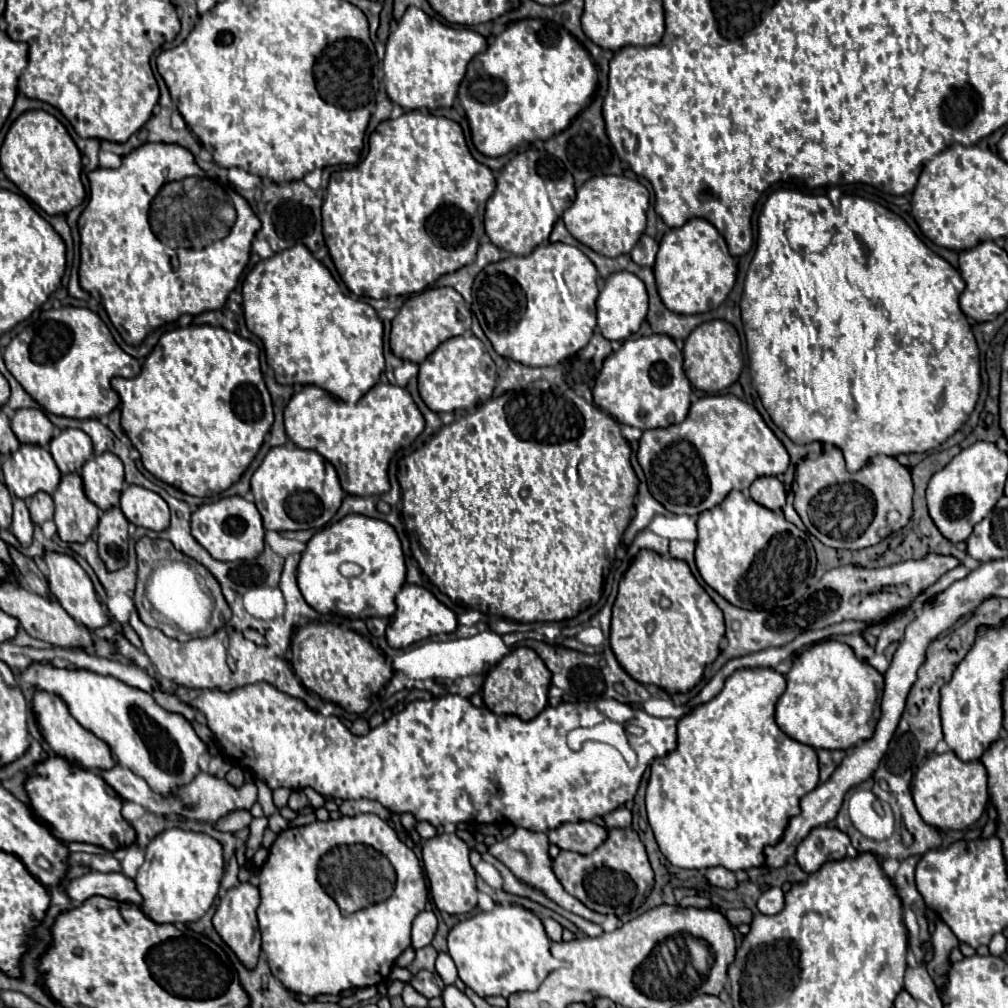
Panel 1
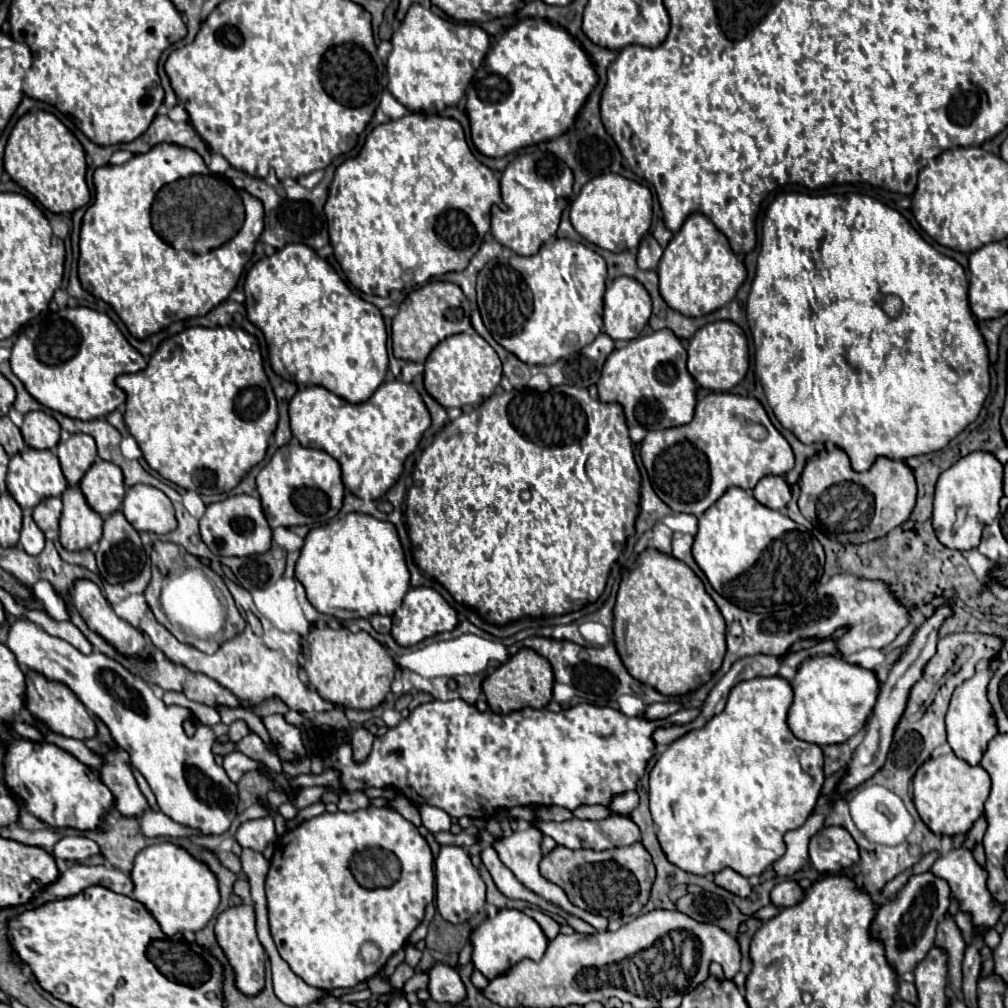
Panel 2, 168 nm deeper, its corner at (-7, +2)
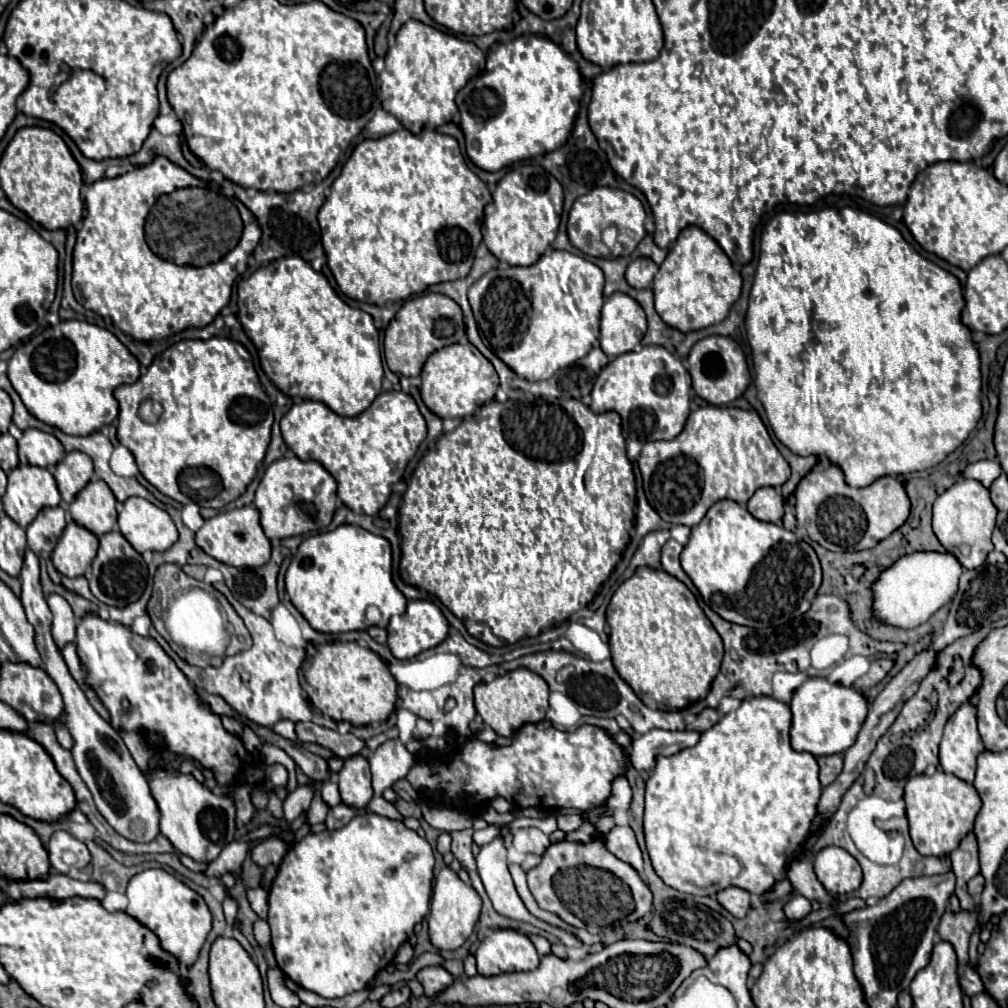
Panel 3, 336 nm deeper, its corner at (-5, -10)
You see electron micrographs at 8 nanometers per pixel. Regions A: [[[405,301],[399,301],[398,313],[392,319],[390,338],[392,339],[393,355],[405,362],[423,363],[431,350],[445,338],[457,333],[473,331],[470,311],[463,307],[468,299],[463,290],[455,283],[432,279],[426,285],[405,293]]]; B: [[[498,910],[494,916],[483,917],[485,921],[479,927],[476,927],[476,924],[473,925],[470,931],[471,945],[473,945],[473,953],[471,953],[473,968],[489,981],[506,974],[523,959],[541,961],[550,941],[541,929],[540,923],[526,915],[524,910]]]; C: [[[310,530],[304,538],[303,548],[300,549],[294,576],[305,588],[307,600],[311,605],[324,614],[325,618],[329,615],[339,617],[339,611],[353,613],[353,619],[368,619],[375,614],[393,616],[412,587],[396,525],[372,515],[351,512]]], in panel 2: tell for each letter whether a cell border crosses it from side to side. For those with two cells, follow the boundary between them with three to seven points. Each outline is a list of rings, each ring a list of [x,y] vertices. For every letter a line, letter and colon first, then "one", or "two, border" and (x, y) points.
A: one
B: one
C: one

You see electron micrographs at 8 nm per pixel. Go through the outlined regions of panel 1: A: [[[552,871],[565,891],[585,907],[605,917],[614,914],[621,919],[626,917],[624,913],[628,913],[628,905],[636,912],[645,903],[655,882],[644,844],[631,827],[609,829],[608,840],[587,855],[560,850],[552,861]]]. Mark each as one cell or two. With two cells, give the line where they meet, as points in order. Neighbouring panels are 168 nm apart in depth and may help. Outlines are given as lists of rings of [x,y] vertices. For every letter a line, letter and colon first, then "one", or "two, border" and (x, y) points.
A: one

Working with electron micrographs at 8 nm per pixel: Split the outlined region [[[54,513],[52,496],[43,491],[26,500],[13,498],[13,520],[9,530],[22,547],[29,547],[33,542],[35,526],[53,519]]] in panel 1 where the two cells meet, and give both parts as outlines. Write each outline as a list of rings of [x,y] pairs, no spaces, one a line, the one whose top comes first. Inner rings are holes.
[[[39,491],[33,497],[26,499],[25,502],[35,526],[41,526],[45,521],[53,519],[55,504],[51,494]]]
[[[13,498],[13,520],[9,530],[22,547],[32,544],[35,523],[32,522],[28,506],[23,499]]]

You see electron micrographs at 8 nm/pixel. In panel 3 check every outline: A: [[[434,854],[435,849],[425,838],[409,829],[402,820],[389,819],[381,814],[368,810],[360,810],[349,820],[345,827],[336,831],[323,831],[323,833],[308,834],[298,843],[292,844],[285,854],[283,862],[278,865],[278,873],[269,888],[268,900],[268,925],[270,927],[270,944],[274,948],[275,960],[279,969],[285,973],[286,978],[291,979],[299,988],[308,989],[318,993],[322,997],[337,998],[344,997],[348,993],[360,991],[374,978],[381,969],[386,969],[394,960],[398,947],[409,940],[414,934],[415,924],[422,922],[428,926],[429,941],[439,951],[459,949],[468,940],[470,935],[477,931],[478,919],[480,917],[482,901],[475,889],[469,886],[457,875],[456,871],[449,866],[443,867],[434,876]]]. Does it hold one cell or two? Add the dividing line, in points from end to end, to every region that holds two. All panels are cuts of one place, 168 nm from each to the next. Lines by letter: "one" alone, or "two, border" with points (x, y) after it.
A: two, border (434, 876), (429, 900), (429, 912), (424, 918), (425, 922)

